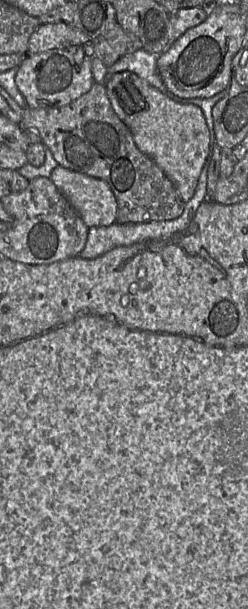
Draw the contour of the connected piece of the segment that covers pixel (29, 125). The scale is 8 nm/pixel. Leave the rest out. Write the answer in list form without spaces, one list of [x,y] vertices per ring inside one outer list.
[[[94,83],[87,93],[64,106],[25,108],[18,125],[24,131],[38,131],[59,165],[104,180],[117,201],[117,222],[172,220],[183,212],[185,203],[172,181],[137,148],[130,129],[114,112],[104,84]]]

